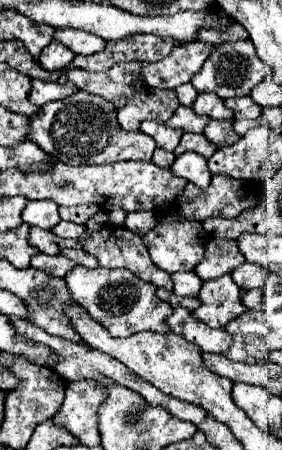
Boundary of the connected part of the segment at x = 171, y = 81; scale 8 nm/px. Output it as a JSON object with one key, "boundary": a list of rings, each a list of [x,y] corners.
{"boundary":[[[204,42],[180,44],[164,60],[144,64],[142,78],[148,86],[154,88],[178,88],[180,84],[190,82],[210,52],[212,46]]]}

